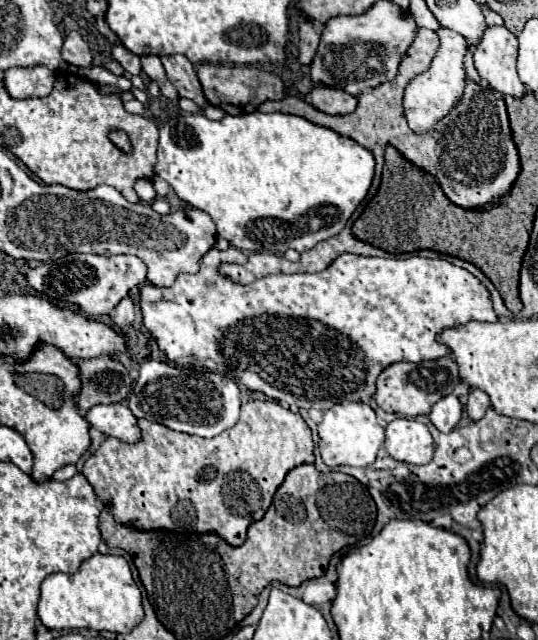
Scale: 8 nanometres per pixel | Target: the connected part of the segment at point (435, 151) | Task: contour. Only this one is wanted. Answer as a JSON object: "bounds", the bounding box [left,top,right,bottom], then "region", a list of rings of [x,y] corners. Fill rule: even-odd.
{"bounds":[259,29,519,209],"region":[[[419,29],[413,45],[409,47],[405,59],[401,61],[399,75],[393,81],[381,83],[373,89],[359,93],[359,105],[349,115],[321,113],[319,109],[303,101],[299,95],[285,97],[281,101],[265,101],[259,107],[259,111],[263,113],[281,111],[281,113],[301,115],[317,125],[337,131],[339,135],[351,137],[363,147],[371,149],[377,161],[371,193],[379,185],[385,145],[391,143],[399,153],[403,153],[417,167],[435,175],[445,195],[455,205],[461,205],[465,209],[489,209],[493,205],[493,193],[495,195],[499,193],[499,181],[503,181],[503,163],[505,163],[505,191],[511,187],[511,183],[515,181],[519,173],[519,155],[511,139],[511,129],[509,129],[509,119],[507,119],[503,97],[491,89],[483,89],[469,75],[465,75],[465,89],[463,89],[461,101],[453,107],[453,113],[449,113],[449,117],[441,117],[441,121],[437,121],[437,125],[433,125],[429,133],[417,135],[409,129],[409,123],[405,121],[405,109],[403,109],[405,89],[409,81],[413,81],[413,77],[429,69],[439,47],[441,47],[441,39],[437,37],[435,31]]]}

